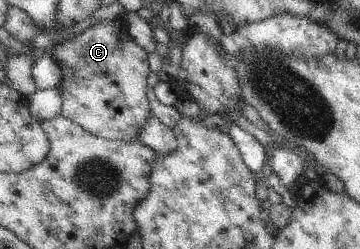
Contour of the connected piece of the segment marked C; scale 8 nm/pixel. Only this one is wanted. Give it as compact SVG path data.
M125 19L98 21L74 39L56 45L53 59L63 73L58 87L63 97L61 116L98 137L138 140L140 129L155 116L146 94L151 70L148 53L131 37Z

